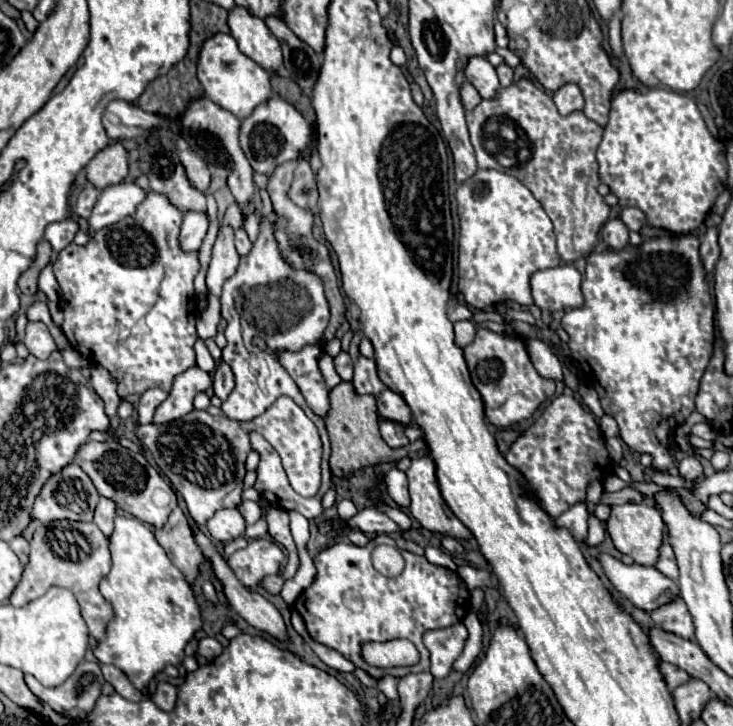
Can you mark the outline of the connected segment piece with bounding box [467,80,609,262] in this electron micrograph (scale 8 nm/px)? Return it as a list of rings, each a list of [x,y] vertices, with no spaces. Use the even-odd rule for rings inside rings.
[[[519,80],[513,82],[509,88],[499,88],[493,100],[481,100],[475,110],[467,112],[467,126],[479,168],[493,168],[515,176],[539,200],[553,222],[557,252],[563,262],[573,262],[577,258],[589,256],[589,252],[593,252],[597,244],[603,222],[609,218],[609,206],[597,192],[599,176],[595,150],[601,142],[603,126],[589,120],[583,112],[573,112],[563,118],[557,112],[553,98],[529,80]],[[519,128],[529,142],[529,158],[517,166],[505,168],[499,164],[493,152],[489,152],[485,136],[515,136],[517,142]]]

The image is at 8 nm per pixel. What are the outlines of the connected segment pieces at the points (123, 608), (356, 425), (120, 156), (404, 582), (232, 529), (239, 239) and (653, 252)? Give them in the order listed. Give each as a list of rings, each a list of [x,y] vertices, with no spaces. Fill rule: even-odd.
[[[129,514],[115,516],[109,550],[113,568],[101,580],[99,590],[113,606],[113,618],[107,624],[105,638],[99,640],[93,650],[93,656],[101,664],[117,666],[143,690],[167,664],[183,662],[187,642],[201,630],[201,612],[183,572],[169,560],[165,548],[161,548],[147,524]]]
[[[341,382],[337,384],[331,392],[331,408],[325,416],[329,440],[331,440],[331,472],[335,476],[347,476],[353,470],[365,468],[365,466],[375,466],[383,462],[393,462],[403,456],[403,452],[395,452],[385,446],[383,438],[377,434],[377,396],[365,394],[357,396],[353,382]]]
[[[115,142],[103,148],[95,158],[87,164],[87,180],[97,188],[105,190],[117,182],[127,178],[127,152],[121,142]]]
[[[339,542],[321,550],[313,560],[317,566],[317,576],[309,588],[305,588],[295,600],[297,612],[303,616],[309,634],[341,652],[357,668],[365,670],[373,678],[395,676],[429,670],[427,648],[423,646],[423,634],[433,628],[453,626],[463,620],[469,606],[469,590],[463,580],[441,566],[425,560],[425,556],[401,550],[405,558],[405,570],[397,578],[387,578],[379,574],[371,564],[371,546],[355,546],[351,542]],[[407,638],[421,652],[419,664],[411,668],[371,668],[361,658],[361,644],[369,640],[393,640]]]
[[[237,508],[217,510],[215,516],[207,522],[209,534],[219,542],[231,542],[245,534],[245,518]]]
[[[243,228],[235,230],[235,246],[237,246],[237,252],[241,256],[247,256],[251,252],[251,248],[253,248],[253,242],[249,240],[249,236],[247,236],[247,232]]]
[[[675,234],[675,236],[661,236],[661,238],[651,238],[645,240],[641,246],[627,246],[621,252],[613,252],[613,250],[605,250],[605,252],[593,252],[587,258],[587,272],[585,272],[585,280],[583,280],[583,306],[579,308],[571,308],[565,312],[563,316],[563,330],[569,334],[569,348],[571,348],[571,356],[581,364],[583,372],[587,374],[589,382],[593,384],[593,388],[599,394],[601,406],[605,410],[605,414],[611,414],[617,424],[619,424],[619,436],[621,440],[635,452],[643,454],[651,454],[653,456],[653,468],[657,470],[667,470],[671,468],[673,460],[671,460],[671,444],[669,444],[669,430],[681,422],[685,422],[685,418],[689,418],[689,414],[695,410],[695,394],[699,388],[699,380],[709,364],[711,352],[713,352],[713,338],[715,338],[715,306],[711,302],[709,290],[707,290],[707,282],[705,282],[705,270],[703,264],[699,260],[699,238],[691,236],[691,234]]]

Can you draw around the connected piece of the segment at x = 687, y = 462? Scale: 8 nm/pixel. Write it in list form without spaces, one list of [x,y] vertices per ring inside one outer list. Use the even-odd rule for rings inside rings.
[[[685,456],[681,462],[679,462],[679,474],[687,480],[697,480],[703,476],[703,468],[701,468],[701,462],[697,456]]]

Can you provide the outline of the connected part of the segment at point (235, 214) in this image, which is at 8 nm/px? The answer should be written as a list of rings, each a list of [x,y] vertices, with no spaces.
[[[233,202],[233,204],[225,210],[225,216],[223,216],[219,228],[223,228],[225,224],[229,224],[231,228],[239,228],[239,226],[241,226],[241,208],[237,208],[237,202]]]

